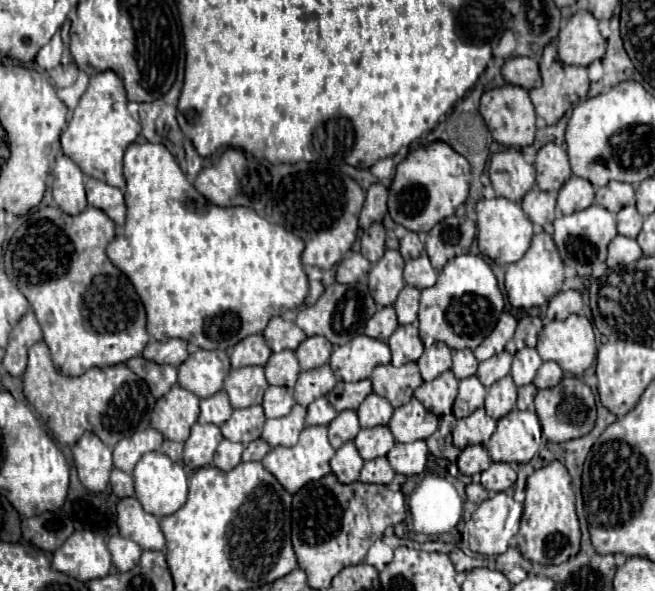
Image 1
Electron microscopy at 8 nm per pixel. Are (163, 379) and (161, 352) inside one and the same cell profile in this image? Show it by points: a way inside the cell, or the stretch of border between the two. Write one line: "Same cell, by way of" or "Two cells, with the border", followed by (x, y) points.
Two cells, with the border (143, 356), (144, 359), (147, 359), (148, 361), (153, 361), (154, 363), (159, 363), (160, 365), (172, 365), (172, 367), (177, 368)

